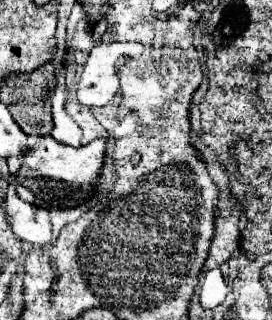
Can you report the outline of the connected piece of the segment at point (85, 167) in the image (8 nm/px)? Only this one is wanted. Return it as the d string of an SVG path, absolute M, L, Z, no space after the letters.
M44 136L36 146L30 148L28 154L24 154L22 168L16 176L16 192L24 202L46 210L68 210L80 206L96 192L100 172L104 168L104 152L104 138L96 138L86 146L72 148L56 142L52 136Z

